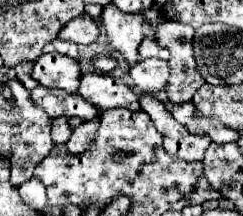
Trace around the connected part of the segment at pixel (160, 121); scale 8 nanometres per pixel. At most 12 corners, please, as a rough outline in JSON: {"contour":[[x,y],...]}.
{"contour":[[139,96],[167,154],[195,162],[211,138],[177,124],[155,96]]}

